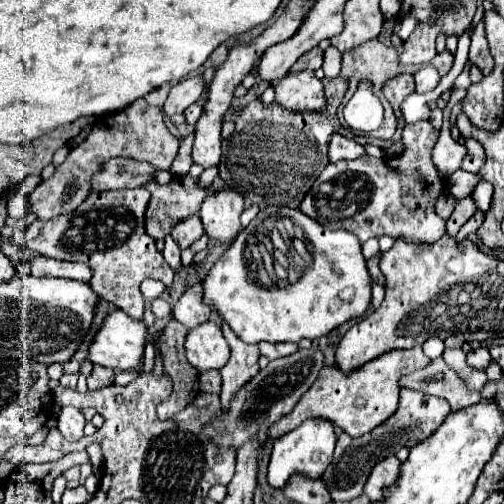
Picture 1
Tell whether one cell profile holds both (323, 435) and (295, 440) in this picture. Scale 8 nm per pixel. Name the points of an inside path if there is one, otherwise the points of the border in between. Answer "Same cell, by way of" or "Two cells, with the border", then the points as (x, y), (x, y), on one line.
Same cell, by way of (296, 434)

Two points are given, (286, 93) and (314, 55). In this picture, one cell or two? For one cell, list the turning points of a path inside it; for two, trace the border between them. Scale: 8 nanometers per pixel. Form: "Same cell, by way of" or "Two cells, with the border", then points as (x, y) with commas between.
Two cells, with the border (288, 73), (297, 73), (305, 70), (314, 71)

